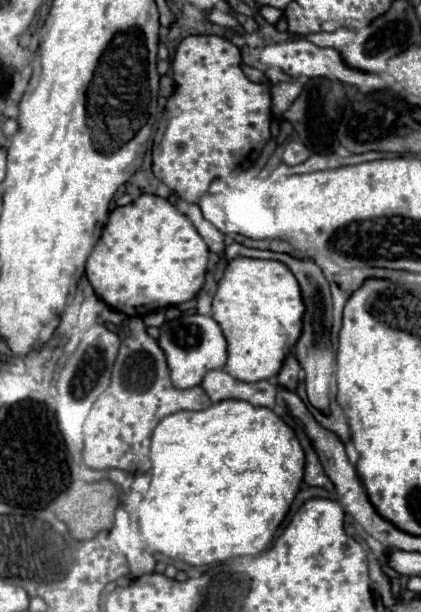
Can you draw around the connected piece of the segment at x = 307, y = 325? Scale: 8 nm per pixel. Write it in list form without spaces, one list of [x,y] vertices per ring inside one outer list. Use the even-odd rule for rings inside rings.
[[[230,244],[226,250],[226,260],[234,260],[238,256],[246,256],[246,258],[272,258],[272,260],[280,260],[282,264],[286,264],[292,274],[296,276],[296,280],[300,282],[302,288],[302,296],[304,296],[304,304],[306,304],[306,312],[304,312],[304,332],[296,344],[296,358],[300,360],[300,366],[306,374],[306,392],[308,392],[308,400],[314,408],[318,408],[320,412],[328,414],[330,412],[330,402],[336,398],[336,388],[334,386],[334,372],[336,372],[336,354],[332,350],[332,342],[330,342],[330,330],[332,330],[332,300],[330,300],[330,288],[328,282],[322,274],[322,270],[312,262],[312,260],[298,260],[292,258],[288,254],[276,254],[276,252],[260,252],[260,250],[252,250],[252,248],[244,248],[240,244]]]

